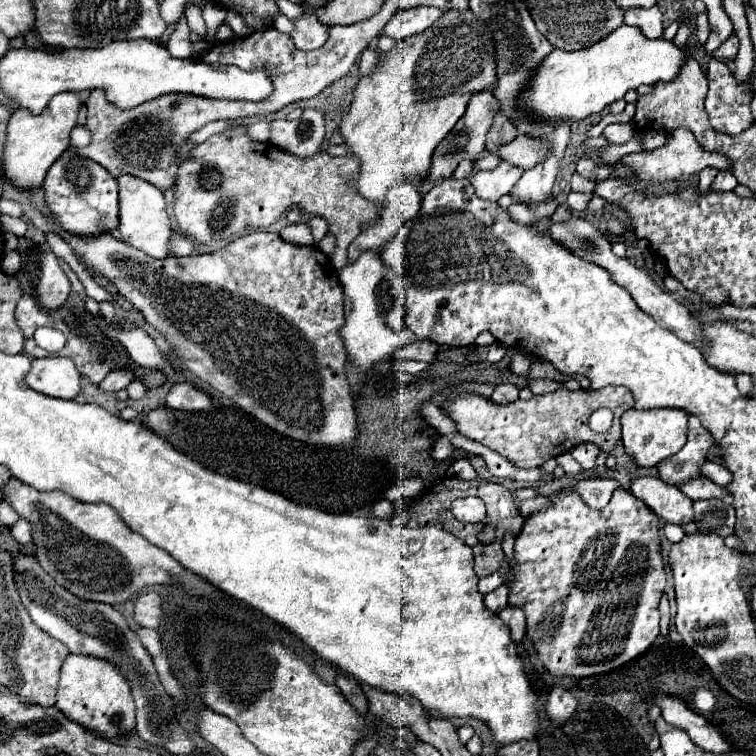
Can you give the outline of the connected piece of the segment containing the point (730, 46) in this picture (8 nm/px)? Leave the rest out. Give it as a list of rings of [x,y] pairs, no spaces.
[[[731,35],[713,55],[715,55],[715,57],[725,57],[725,59],[735,59],[737,49],[739,49],[739,39],[737,39],[735,35]]]

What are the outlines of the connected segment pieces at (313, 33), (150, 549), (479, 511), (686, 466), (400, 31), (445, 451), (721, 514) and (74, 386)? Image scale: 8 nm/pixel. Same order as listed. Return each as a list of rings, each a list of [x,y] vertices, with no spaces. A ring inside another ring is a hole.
[[[303,15],[295,21],[295,31],[293,31],[295,47],[299,47],[301,51],[319,49],[327,41],[327,31],[329,27],[319,23],[313,15]]]
[[[9,479],[1,491],[13,509],[29,519],[37,547],[35,557],[41,567],[79,599],[117,605],[159,583],[179,583],[193,595],[215,593],[215,587],[175,563],[167,551],[131,531],[105,503],[79,503],[63,491],[37,491],[19,479]]]
[[[463,497],[463,499],[455,499],[451,505],[453,515],[459,521],[467,521],[467,523],[481,523],[486,516],[485,504],[479,497]]]
[[[689,415],[687,443],[681,451],[677,451],[677,455],[671,455],[671,459],[657,465],[659,477],[671,485],[683,485],[685,481],[701,477],[703,463],[709,461],[711,451],[717,447],[719,443],[715,443],[713,435],[707,429],[701,429],[695,415]]]
[[[415,7],[415,9],[399,9],[391,21],[385,25],[383,35],[389,35],[397,41],[403,41],[411,35],[417,35],[429,29],[437,19],[441,19],[443,11],[437,7]]]
[[[439,437],[439,439],[435,441],[435,447],[433,447],[431,455],[441,461],[441,459],[447,459],[447,457],[453,453],[453,449],[455,449],[455,447],[449,443],[447,437]]]
[[[705,499],[695,501],[695,525],[699,533],[709,535],[717,533],[721,537],[729,537],[735,533],[735,509],[721,499]]]
[[[67,357],[33,359],[25,383],[43,395],[59,399],[73,399],[81,391],[79,371]]]

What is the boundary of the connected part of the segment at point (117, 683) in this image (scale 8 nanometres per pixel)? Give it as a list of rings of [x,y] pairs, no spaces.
[[[69,653],[61,665],[61,681],[57,687],[57,709],[61,709],[71,721],[103,733],[107,737],[127,735],[135,727],[135,703],[127,677],[107,659],[93,655]]]

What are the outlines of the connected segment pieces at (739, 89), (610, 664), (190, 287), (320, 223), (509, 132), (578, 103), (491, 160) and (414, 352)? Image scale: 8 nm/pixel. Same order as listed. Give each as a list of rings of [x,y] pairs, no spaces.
[[[711,59],[709,71],[707,71],[707,81],[709,81],[709,93],[707,93],[707,99],[705,99],[705,111],[707,111],[711,127],[715,131],[725,133],[725,135],[739,135],[755,123],[751,112],[751,103],[755,96],[751,90],[753,77],[749,77],[743,83],[737,83],[737,79],[729,71],[727,63]]]
[[[617,487],[613,491],[613,497],[607,503],[607,507],[599,509],[599,511],[589,509],[589,505],[581,501],[573,491],[569,491],[569,489],[561,491],[561,495],[555,497],[555,501],[553,501],[553,505],[549,509],[545,509],[541,513],[535,513],[535,515],[525,519],[523,529],[515,539],[515,561],[517,561],[517,571],[511,571],[509,579],[517,577],[517,583],[509,589],[509,605],[521,605],[525,609],[527,635],[533,641],[535,651],[541,657],[543,665],[553,675],[589,677],[589,675],[607,673],[607,671],[611,671],[615,667],[621,667],[621,665],[633,661],[635,657],[639,657],[643,651],[647,651],[647,647],[659,635],[659,611],[657,611],[657,605],[659,605],[659,599],[661,599],[661,593],[663,593],[665,581],[667,581],[663,555],[661,555],[661,539],[659,539],[659,517],[641,499],[635,499],[623,487]]]
[[[43,187],[25,189],[25,193],[29,195],[31,207],[51,219],[55,233],[61,235],[75,255],[93,271],[113,281],[117,293],[125,297],[149,325],[165,335],[185,367],[201,381],[209,383],[245,413],[283,437],[327,449],[351,447],[351,443],[355,443],[355,435],[359,435],[357,413],[345,377],[347,353],[339,337],[343,325],[343,289],[335,267],[331,267],[331,259],[321,249],[287,243],[279,233],[255,231],[233,239],[215,253],[153,259],[129,243],[115,239],[111,233],[97,235],[95,239],[67,235],[55,215],[51,215],[47,201],[43,201]]]
[[[313,217],[309,219],[309,225],[311,225],[311,231],[313,231],[313,237],[315,237],[315,245],[319,245],[319,241],[327,235],[329,231],[329,225],[323,217]]]
[[[499,113],[495,117],[491,131],[487,133],[487,151],[497,151],[507,141],[513,141],[517,137],[517,133],[519,133],[517,127],[507,119],[507,115]]]
[[[621,25],[609,33],[603,41],[581,49],[581,51],[561,51],[555,49],[539,65],[535,79],[531,81],[527,93],[523,95],[527,111],[537,119],[551,121],[579,121],[589,115],[599,113],[613,101],[625,97],[627,91],[641,85],[655,85],[659,81],[677,79],[679,69],[685,67],[687,59],[695,59],[695,45],[677,47],[675,41],[647,39],[639,33],[639,27]]]
[[[492,153],[486,157],[483,157],[479,160],[477,160],[474,165],[471,173],[469,174],[469,177],[471,177],[474,173],[476,173],[478,170],[491,170],[497,167],[501,160],[495,153]]]
[[[413,341],[409,345],[403,345],[397,351],[397,359],[401,359],[401,361],[415,359],[415,361],[433,363],[437,359],[437,351],[439,351],[437,343],[431,343],[431,341]]]

